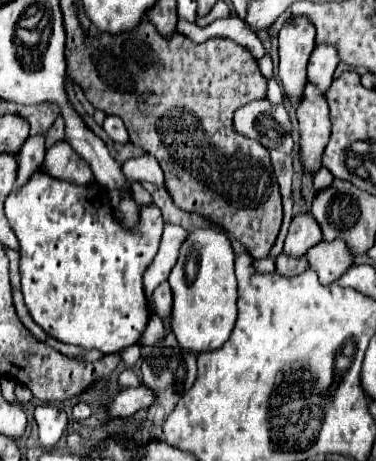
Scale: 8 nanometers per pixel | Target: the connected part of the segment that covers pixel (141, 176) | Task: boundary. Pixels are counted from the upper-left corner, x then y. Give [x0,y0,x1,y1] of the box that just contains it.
[121,154,165,186]

